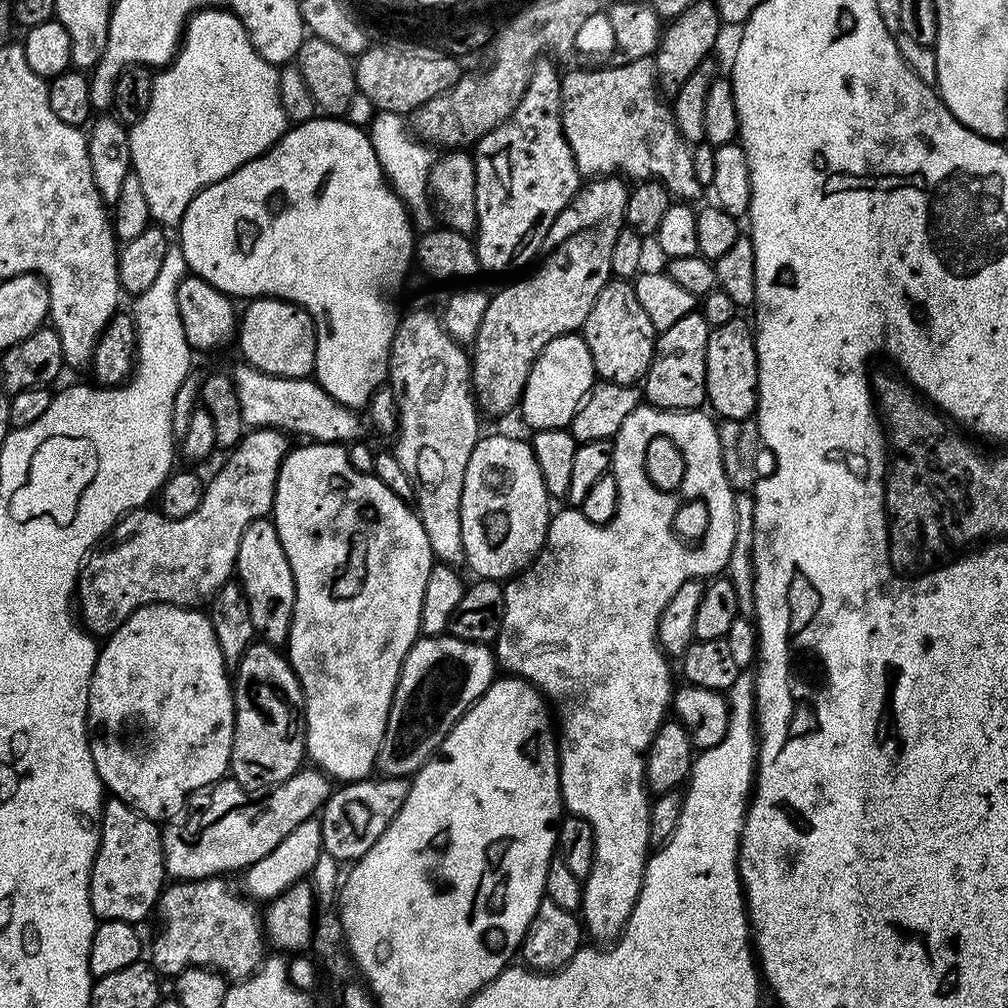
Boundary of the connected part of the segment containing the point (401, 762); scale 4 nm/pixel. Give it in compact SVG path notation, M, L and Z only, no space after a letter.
M451 634L421 635L404 659L376 768L388 778L415 774L497 676L498 665L489 645L459 640Z

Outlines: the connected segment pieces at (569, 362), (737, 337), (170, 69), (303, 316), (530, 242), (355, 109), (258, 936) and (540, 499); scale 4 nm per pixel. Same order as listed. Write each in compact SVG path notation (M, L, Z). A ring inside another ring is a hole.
M569 334L554 338L546 342L530 370L530 378L526 378L518 412L524 415L532 430L568 428L597 380L594 362L590 358L590 346L586 346L583 335Z
M737 318L711 329L706 342L707 407L720 420L750 420L756 415L759 397L758 358L753 325L749 321L747 324L743 318Z
M222 8L195 12L187 22L176 59L155 73L146 114L131 125L128 134L132 172L142 182L149 217L165 229L175 229L186 214L186 206L203 188L222 182L246 162L263 156L289 127L288 115L282 108L277 65L266 62L254 50L239 18Z
M256 298L248 309L243 309L238 320L238 344L244 351L243 359L252 367L271 376L308 378L316 367L316 324L312 315L287 300Z
M548 58L537 60L535 68L532 69L526 94L522 94L522 102L518 102L514 114L510 114L506 122L490 130L490 134L486 134L474 146L477 176L477 222L474 243L476 257L485 273L493 272L494 275L500 276L503 272L519 273L527 269L543 249L546 234L550 226L554 226L554 218L562 214L562 210L567 208L568 203L582 187L580 171L576 168L574 154L562 130L560 117L562 76L559 71L556 73L556 68L551 62L553 63Z
M358 94L354 102L350 102L346 119L349 124L368 126L375 157L378 158L392 191L404 203L404 209L408 211L408 218L412 221L413 229L420 234L431 230L438 220L428 188L429 174L436 161L436 154L433 154L435 151L411 132L401 113L377 110L370 102L370 98L365 96ZM372 115L376 115L373 120Z
M211 876L209 880L178 880L169 883L161 892L158 901L158 913L160 912L160 929L156 932L156 937L152 940L152 957L150 957L150 963L157 973L164 978L174 978L180 972L186 971L188 968L211 968L214 972L219 972L221 976L227 978L229 981L235 982L243 980L245 976L252 975L266 959L266 937L264 934L264 925L262 923L261 913L258 911L257 905L253 903L251 899L239 896L230 885L227 884L227 879L219 876Z
M481 435L480 441L474 446L474 454L470 454L470 462L466 462L466 478L462 486L462 546L467 567L472 567L472 576L482 580L507 581L509 578L521 573L531 565L532 561L540 555L544 548L544 540L548 536L548 512L550 497L546 486L542 482L542 470L538 470L538 458L534 458L534 450L527 439L519 440L516 436L488 436Z

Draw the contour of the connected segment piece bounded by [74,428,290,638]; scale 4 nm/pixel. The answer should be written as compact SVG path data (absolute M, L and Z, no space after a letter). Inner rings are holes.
M252 428L245 431L240 443L227 453L228 461L217 470L216 477L205 483L204 497L198 510L186 518L172 520L163 516L159 510L148 512L147 507L137 508L135 512L129 512L123 517L110 533L111 539L116 539L116 545L105 552L93 551L81 567L74 600L83 627L93 637L107 638L114 630L118 630L118 626L122 626L122 622L126 622L126 618L130 618L130 614L134 614L134 610L147 604L173 604L193 610L207 605L216 591L233 579L242 530L246 530L250 522L267 517L273 511L276 479L284 457L290 452L288 440L285 433L274 428Z

